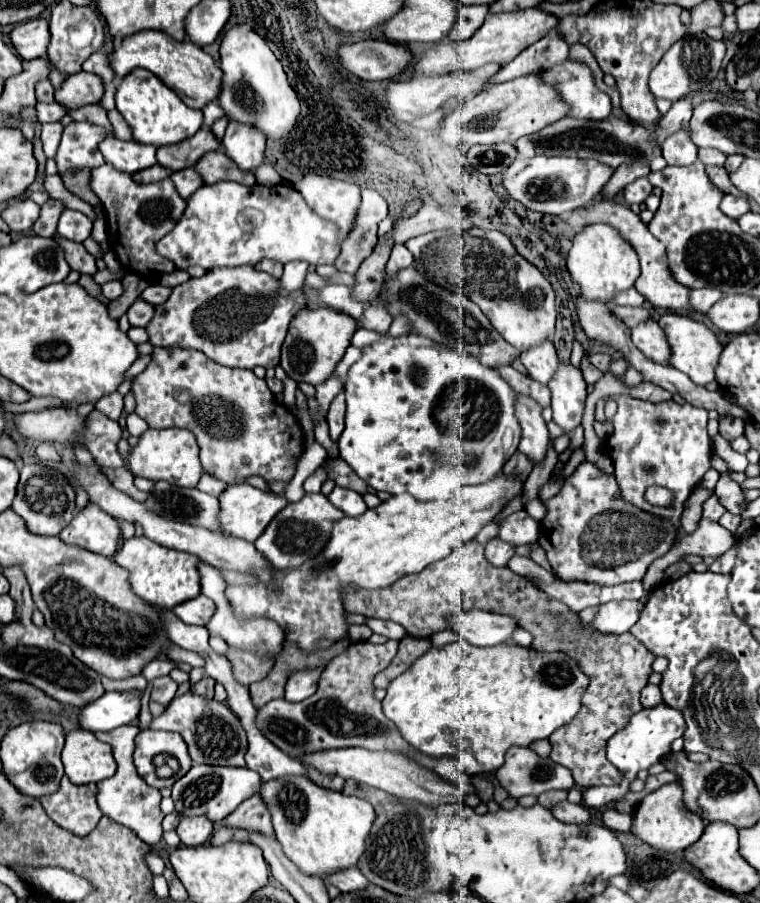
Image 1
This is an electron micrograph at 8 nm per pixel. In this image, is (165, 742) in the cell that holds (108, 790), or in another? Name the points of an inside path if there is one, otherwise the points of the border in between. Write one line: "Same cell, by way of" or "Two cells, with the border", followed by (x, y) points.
Two cells, with the border (140, 730), (135, 739), (136, 749), (134, 752), (134, 764), (137, 773), (151, 787), (160, 789)

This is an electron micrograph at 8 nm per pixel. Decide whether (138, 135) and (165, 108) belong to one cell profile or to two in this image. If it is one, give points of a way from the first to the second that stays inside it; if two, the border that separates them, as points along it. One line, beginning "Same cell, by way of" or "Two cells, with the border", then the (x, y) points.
Same cell, by way of (151, 137)

